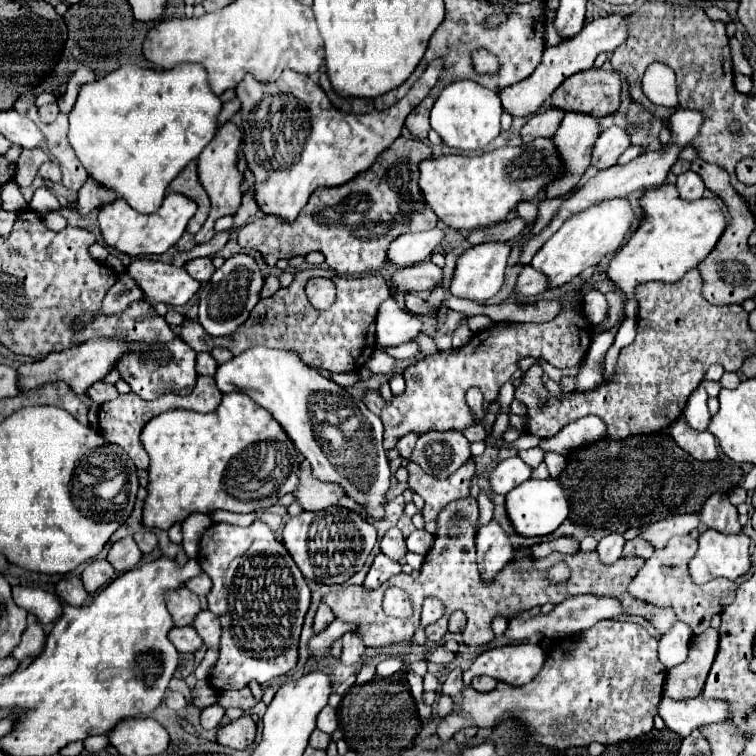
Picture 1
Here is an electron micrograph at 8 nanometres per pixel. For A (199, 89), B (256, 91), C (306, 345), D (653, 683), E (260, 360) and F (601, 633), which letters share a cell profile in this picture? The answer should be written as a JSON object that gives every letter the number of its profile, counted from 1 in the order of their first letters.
{"A":1,"B":2,"C":3,"D":4,"E":5,"F":4}

